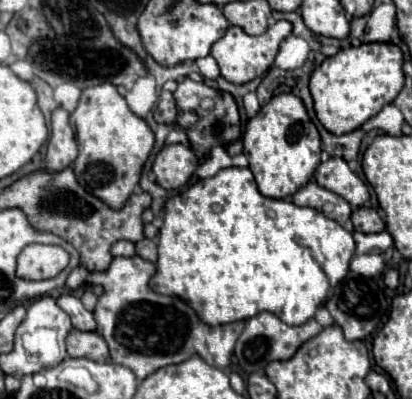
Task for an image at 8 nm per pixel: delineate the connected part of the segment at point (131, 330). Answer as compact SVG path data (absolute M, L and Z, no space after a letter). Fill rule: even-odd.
M131 256L131 258L113 258L111 266L103 272L89 272L87 282L101 284L103 296L99 296L95 306L97 332L109 344L111 362L123 364L135 372L139 380L153 374L155 370L181 364L183 360L199 354L209 366L225 368L231 360L233 346L237 342L237 330L241 334L243 322L209 326L199 322L195 310L177 296L161 296L149 288L149 278L155 274L155 264Z

